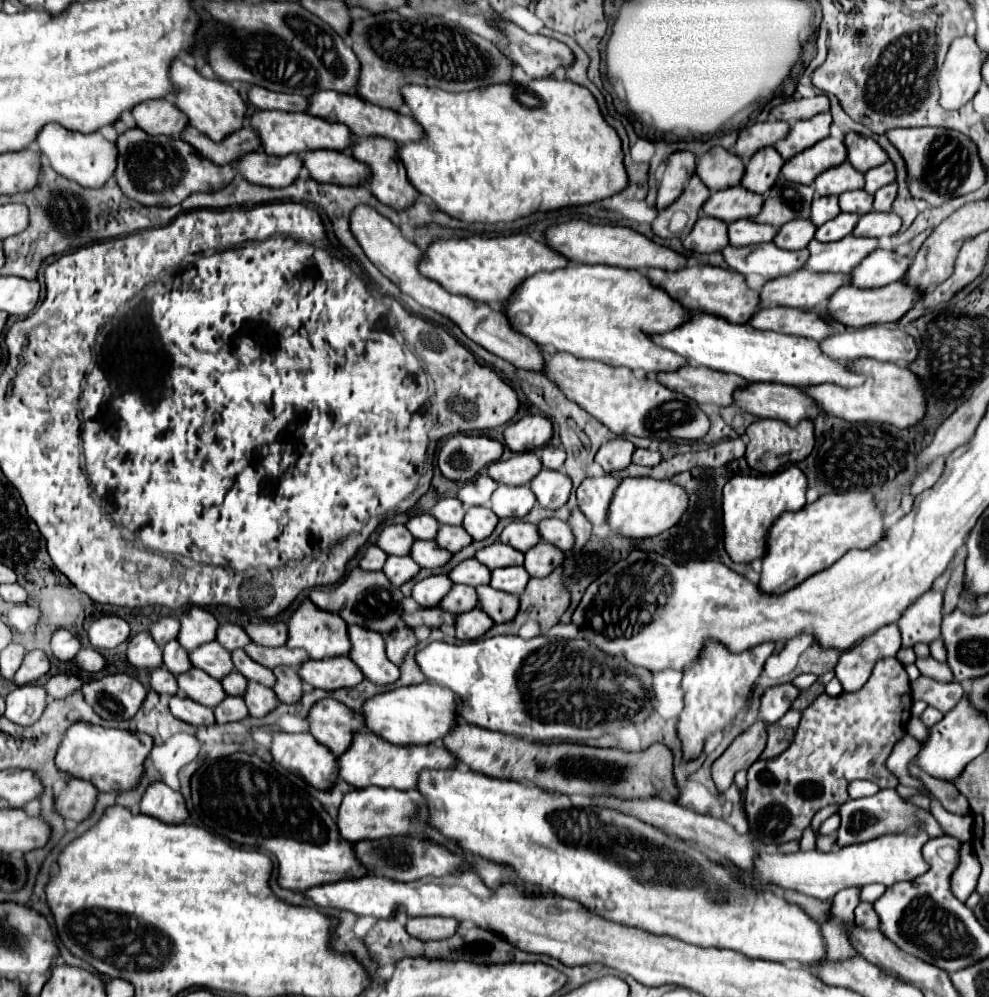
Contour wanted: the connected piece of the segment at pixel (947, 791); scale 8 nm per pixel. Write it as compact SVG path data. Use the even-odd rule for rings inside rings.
M914 763L908 765L908 771L912 777L920 779L928 787L928 791L932 791L932 795L942 803L942 807L946 807L948 811L952 811L956 815L968 813L968 799L964 799L964 795L960 795L960 791L956 791L954 785L928 777L928 773L920 771L920 767L916 767Z

